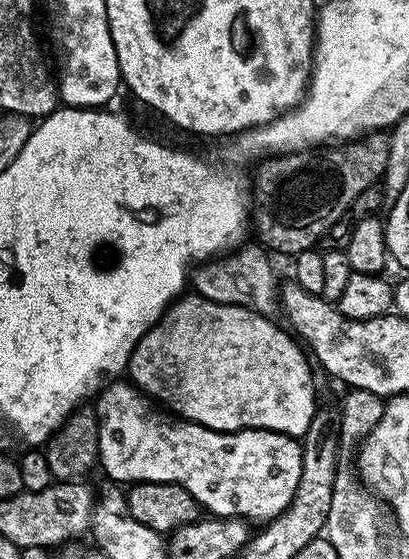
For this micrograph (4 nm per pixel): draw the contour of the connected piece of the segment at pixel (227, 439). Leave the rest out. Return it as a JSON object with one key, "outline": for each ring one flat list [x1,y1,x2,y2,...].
{"outline":[[121,382,106,384,95,400,99,422,99,464,113,479,110,481,117,482,121,476,121,464,129,464,130,481,162,480,183,486,183,490,193,495,206,513,217,518,240,516,246,522,268,522,287,510,303,472,302,445,294,437,262,428,216,432,162,410,132,382,117,383]]}

